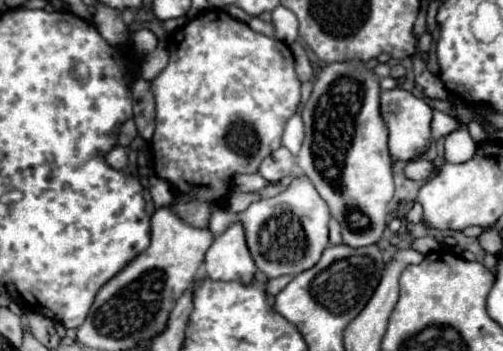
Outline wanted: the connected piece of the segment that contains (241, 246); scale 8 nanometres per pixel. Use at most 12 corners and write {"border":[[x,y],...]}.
{"border":[[240,223],[206,253],[208,279],[250,285],[256,265]]}

